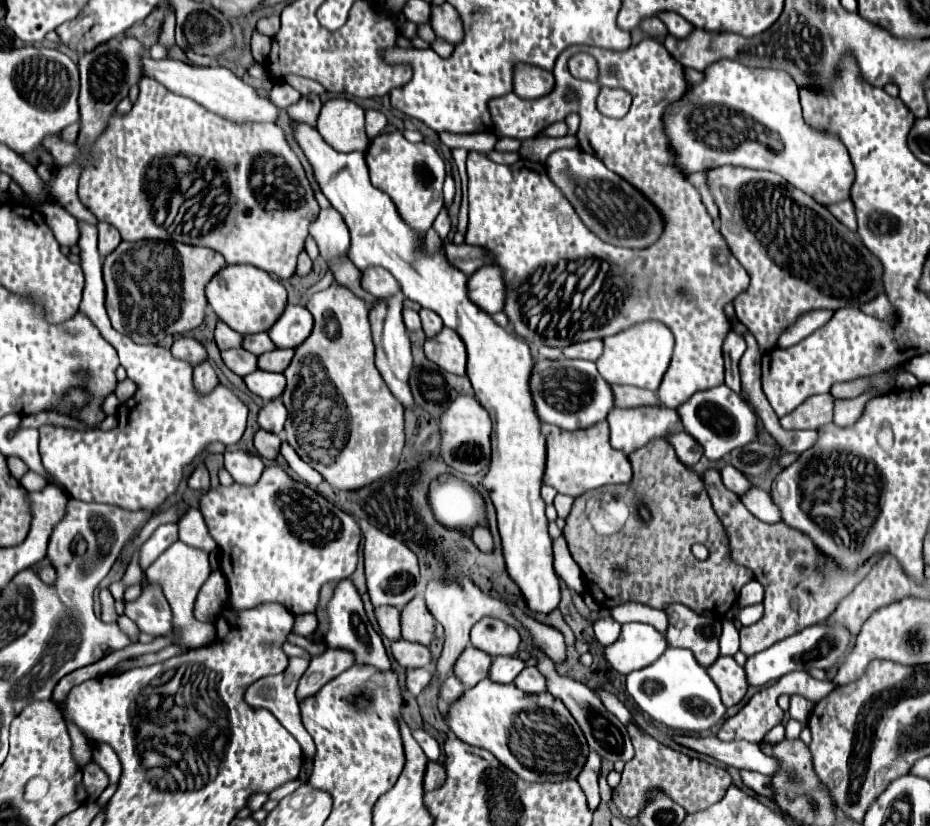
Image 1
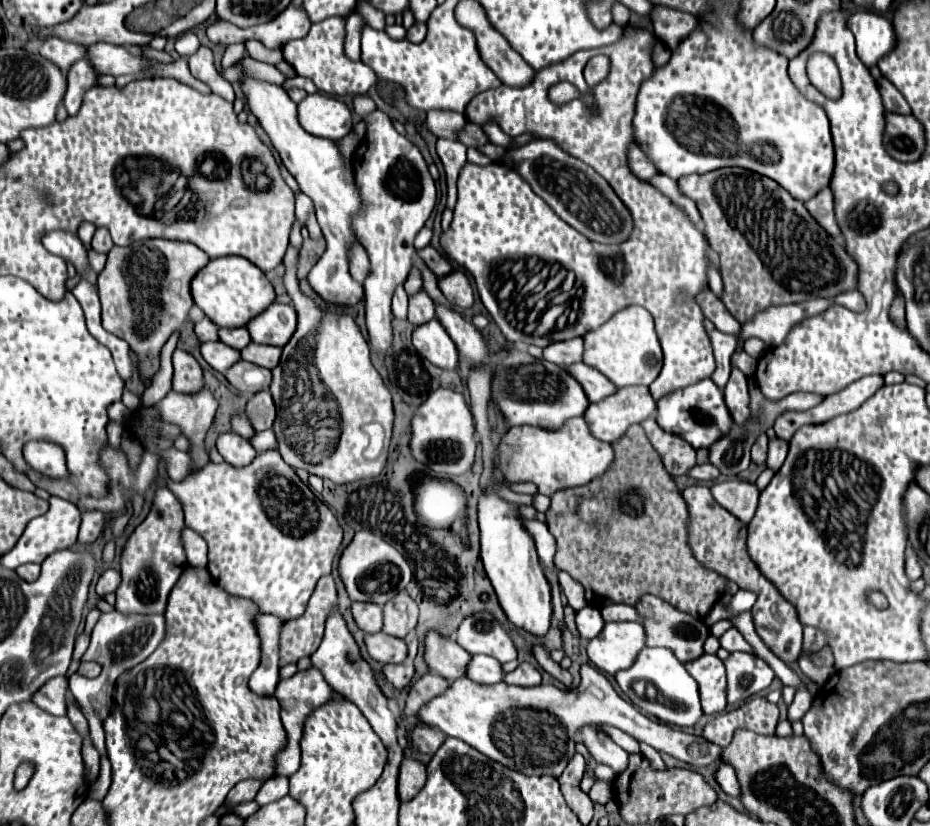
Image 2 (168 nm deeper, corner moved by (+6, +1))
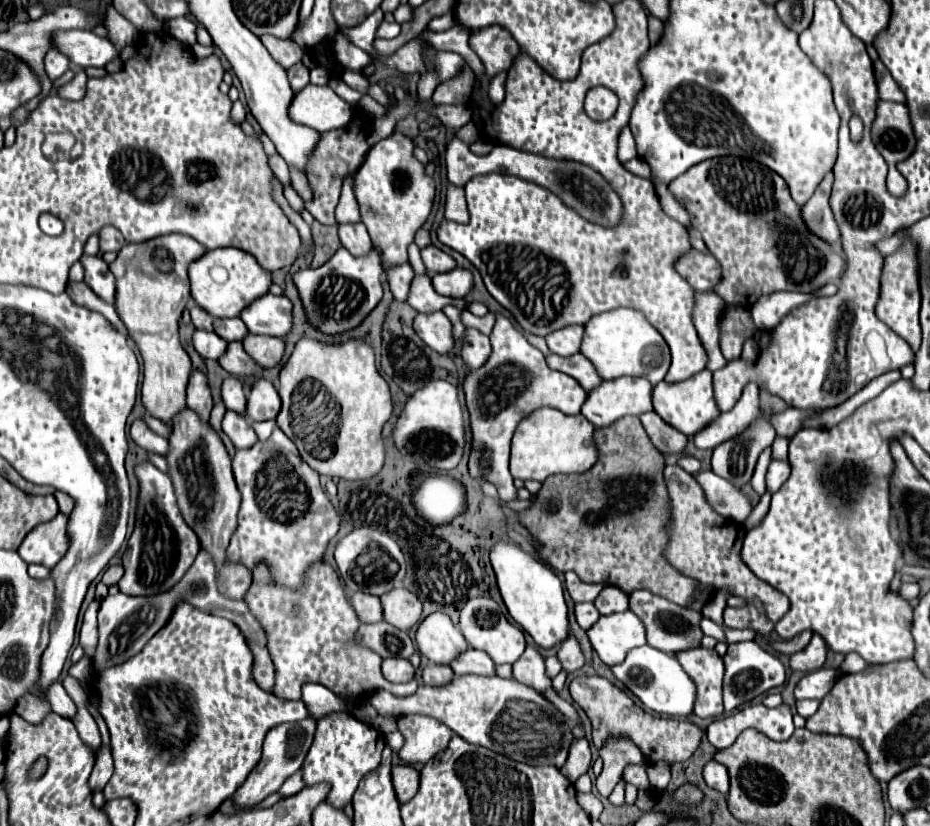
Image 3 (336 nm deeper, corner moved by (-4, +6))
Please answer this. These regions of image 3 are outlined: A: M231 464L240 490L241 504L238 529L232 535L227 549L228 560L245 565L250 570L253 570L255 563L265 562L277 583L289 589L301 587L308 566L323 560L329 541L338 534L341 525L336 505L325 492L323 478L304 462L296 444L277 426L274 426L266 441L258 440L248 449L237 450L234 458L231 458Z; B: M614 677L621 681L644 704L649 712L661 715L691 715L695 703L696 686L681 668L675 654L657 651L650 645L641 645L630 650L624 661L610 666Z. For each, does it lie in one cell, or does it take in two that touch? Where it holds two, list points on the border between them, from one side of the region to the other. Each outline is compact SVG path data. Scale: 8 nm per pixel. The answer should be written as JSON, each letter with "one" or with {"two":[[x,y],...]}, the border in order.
{"A":"one","B":"one"}

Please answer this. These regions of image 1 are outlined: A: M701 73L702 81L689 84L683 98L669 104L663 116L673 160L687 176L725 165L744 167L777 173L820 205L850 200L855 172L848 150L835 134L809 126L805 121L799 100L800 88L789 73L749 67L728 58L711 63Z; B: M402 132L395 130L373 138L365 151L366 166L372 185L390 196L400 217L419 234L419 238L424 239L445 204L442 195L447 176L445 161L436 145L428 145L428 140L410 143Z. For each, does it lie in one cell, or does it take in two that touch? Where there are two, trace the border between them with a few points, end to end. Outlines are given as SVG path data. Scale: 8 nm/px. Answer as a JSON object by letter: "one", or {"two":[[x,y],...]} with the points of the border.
{"A":"one","B":"one"}

